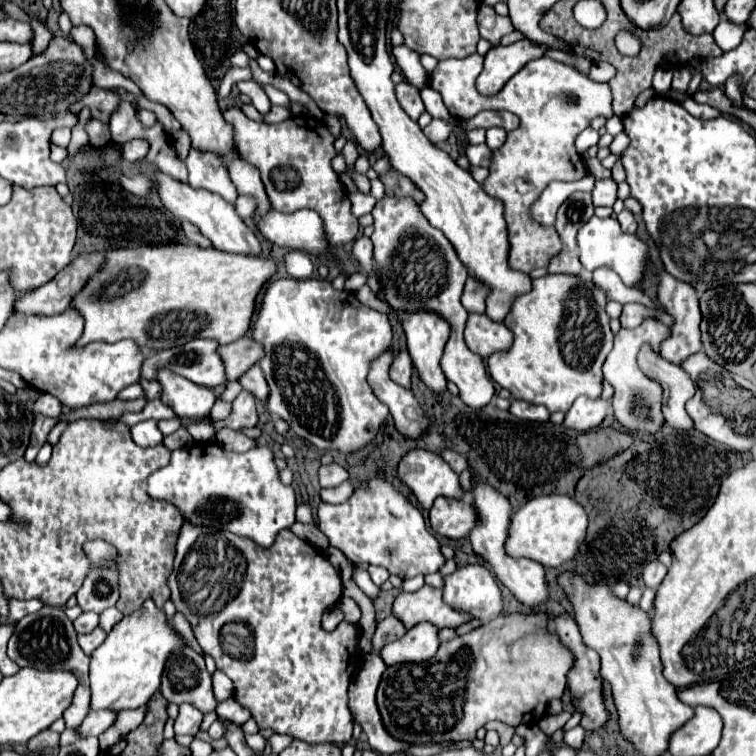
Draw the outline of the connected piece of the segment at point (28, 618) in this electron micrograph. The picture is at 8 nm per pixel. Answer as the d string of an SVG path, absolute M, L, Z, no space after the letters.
M45 605L41 611L33 613L33 615L25 615L19 621L19 625L15 627L13 637L9 639L7 655L19 667L53 669L53 665L55 665L55 667L59 667L63 671L71 671L77 677L79 685L77 685L77 691L73 695L73 703L63 713L65 723L69 727L77 727L87 717L87 713L89 713L89 699L91 699L91 691L89 691L89 657L79 647L73 623L71 623L71 619L65 615L65 611L61 607Z

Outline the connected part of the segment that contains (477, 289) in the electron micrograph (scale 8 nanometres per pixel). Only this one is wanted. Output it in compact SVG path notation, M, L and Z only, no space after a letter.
M469 275L467 283L465 283L465 291L461 295L461 303L463 303L463 307L467 311L469 309L477 309L477 303L483 301L487 295L489 295L489 289L481 281L477 281L477 277Z

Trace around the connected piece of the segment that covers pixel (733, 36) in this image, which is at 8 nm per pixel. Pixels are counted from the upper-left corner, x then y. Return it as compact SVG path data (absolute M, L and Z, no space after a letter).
M721 19L721 23L715 27L713 37L721 51L731 51L741 43L741 37L745 33L747 25L731 25L727 19Z

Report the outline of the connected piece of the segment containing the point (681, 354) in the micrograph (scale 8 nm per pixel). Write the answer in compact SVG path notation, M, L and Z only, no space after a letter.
M661 271L657 299L667 309L667 313L673 315L673 319L675 319L675 325L671 327L671 337L667 341L663 341L663 345L661 345L661 357L665 357L667 361L671 361L675 365L681 365L681 361L685 361L689 355L699 353L703 349L701 331L699 331L699 323L701 323L699 297L697 297L695 289L691 289L691 285L687 285L687 283L671 277L669 273Z

